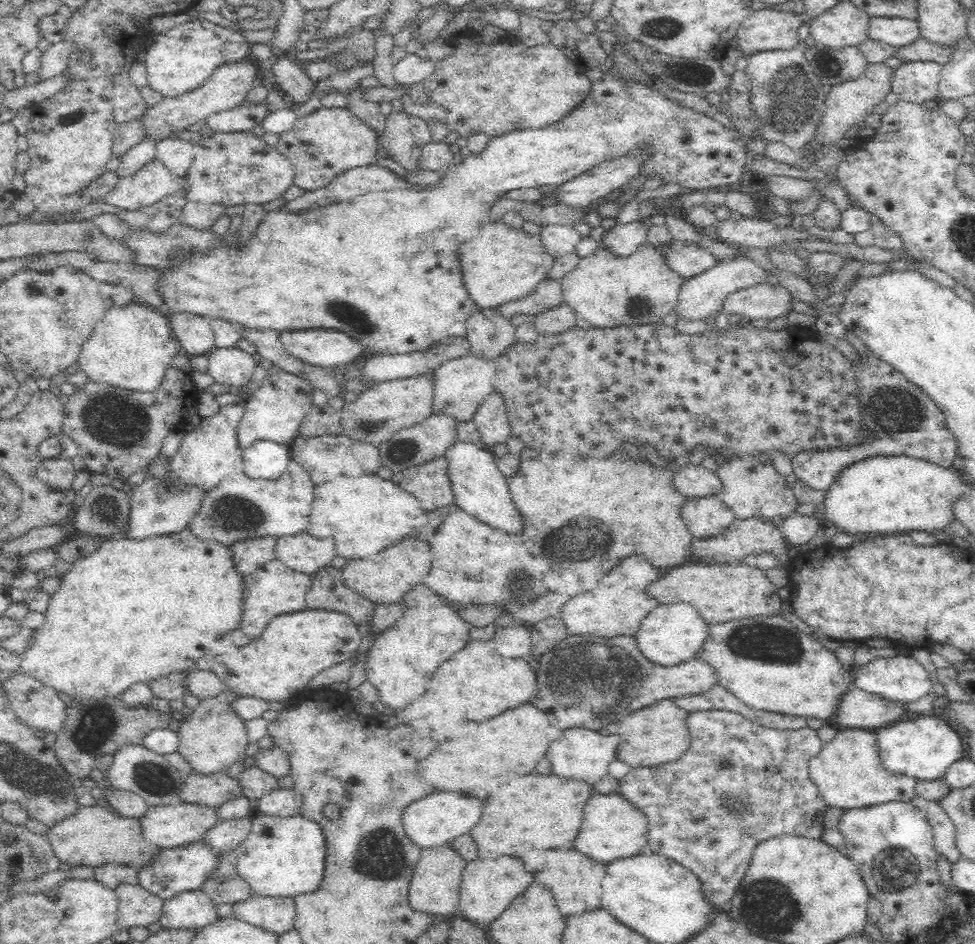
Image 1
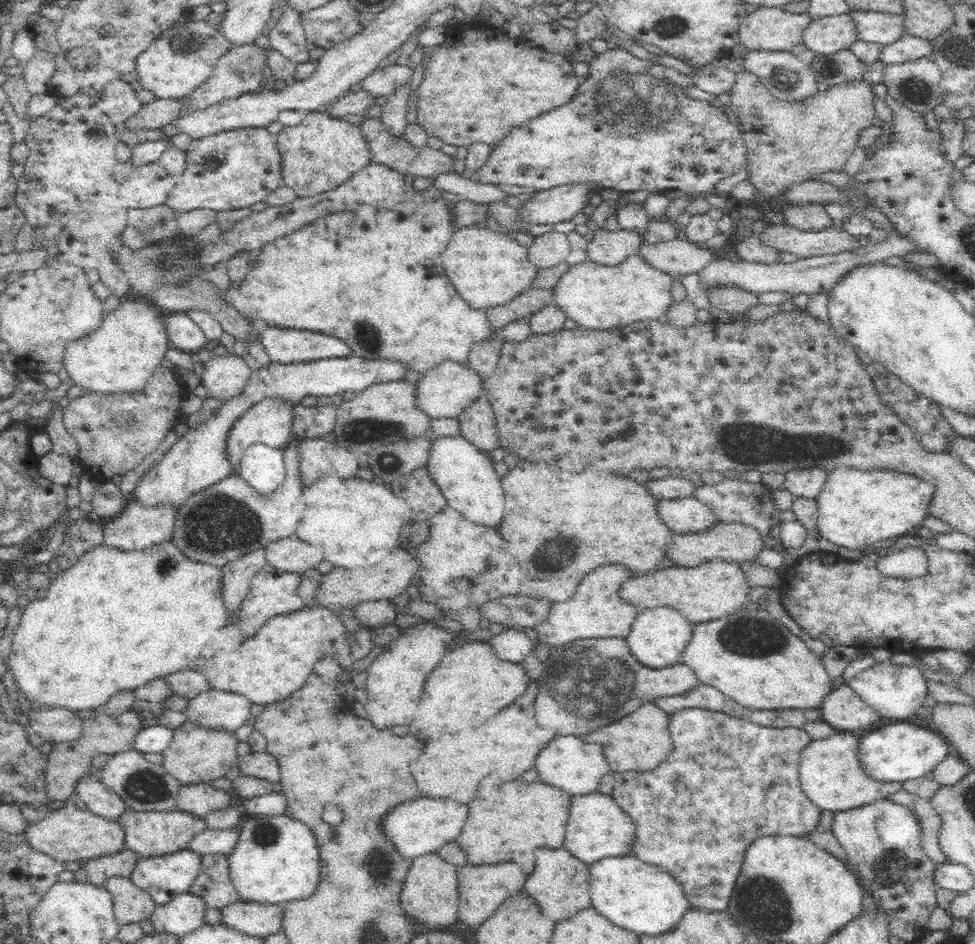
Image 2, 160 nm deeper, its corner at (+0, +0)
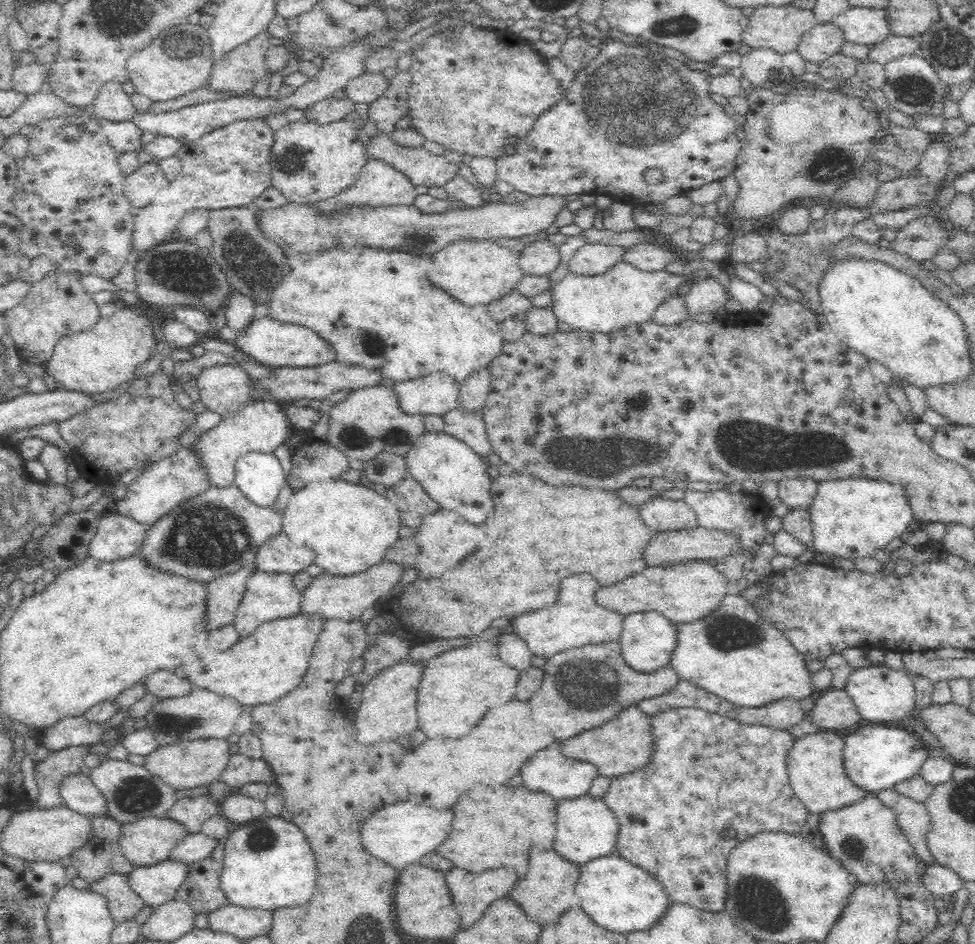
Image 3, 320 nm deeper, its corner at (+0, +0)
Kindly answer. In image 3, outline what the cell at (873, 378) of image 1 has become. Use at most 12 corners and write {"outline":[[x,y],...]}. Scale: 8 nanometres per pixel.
{"outline":[[807,476],[778,481],[778,499],[808,509],[819,482]]}

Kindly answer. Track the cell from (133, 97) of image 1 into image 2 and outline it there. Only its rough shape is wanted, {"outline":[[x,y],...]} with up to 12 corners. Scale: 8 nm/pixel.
{"outline":[[112,80],[101,96],[116,126],[143,106],[131,84]]}

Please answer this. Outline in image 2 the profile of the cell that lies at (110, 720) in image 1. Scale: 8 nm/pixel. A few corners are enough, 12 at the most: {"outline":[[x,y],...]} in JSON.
{"outline":[[102,708],[81,733],[52,744],[50,799],[73,798],[98,754],[132,749],[148,722],[131,710]]}

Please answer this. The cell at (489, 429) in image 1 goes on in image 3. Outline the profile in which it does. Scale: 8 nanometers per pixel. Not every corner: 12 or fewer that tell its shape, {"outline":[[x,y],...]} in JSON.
{"outline":[[483,411],[444,414],[444,432],[483,458],[493,452]]}

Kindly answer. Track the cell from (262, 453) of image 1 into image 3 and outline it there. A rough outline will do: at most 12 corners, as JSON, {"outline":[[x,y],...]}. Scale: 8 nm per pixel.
{"outline":[[250,451],[234,482],[254,503],[276,502],[285,483],[280,460]]}

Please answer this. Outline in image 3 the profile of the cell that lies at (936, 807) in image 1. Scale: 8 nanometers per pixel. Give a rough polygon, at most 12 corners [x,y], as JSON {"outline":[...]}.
{"outline":[[892,789],[873,795],[898,813],[916,854],[936,863],[928,849],[932,819],[925,803]]}

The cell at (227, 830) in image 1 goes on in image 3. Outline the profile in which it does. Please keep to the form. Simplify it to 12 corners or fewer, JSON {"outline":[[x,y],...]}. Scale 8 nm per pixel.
{"outline":[[190,833],[169,858],[192,864],[208,858],[223,839]]}

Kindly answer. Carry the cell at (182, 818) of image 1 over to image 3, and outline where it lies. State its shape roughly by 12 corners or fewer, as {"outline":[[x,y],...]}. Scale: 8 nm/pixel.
{"outline":[[168,816],[119,823],[136,867],[168,859],[190,834]]}

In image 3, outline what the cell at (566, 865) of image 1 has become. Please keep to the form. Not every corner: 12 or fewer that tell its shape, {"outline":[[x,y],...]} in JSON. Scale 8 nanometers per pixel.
{"outline":[[553,848],[530,852],[510,900],[539,926],[580,907],[580,865]]}

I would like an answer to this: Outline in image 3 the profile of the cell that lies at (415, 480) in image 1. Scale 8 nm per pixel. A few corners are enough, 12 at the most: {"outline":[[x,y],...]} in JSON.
{"outline":[[412,476],[385,495],[401,522],[417,530],[424,516],[441,509]]}

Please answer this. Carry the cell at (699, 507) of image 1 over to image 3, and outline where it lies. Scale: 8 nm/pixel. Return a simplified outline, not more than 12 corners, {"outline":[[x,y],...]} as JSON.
{"outline":[[652,498],[639,505],[654,534],[696,529],[684,499]]}

